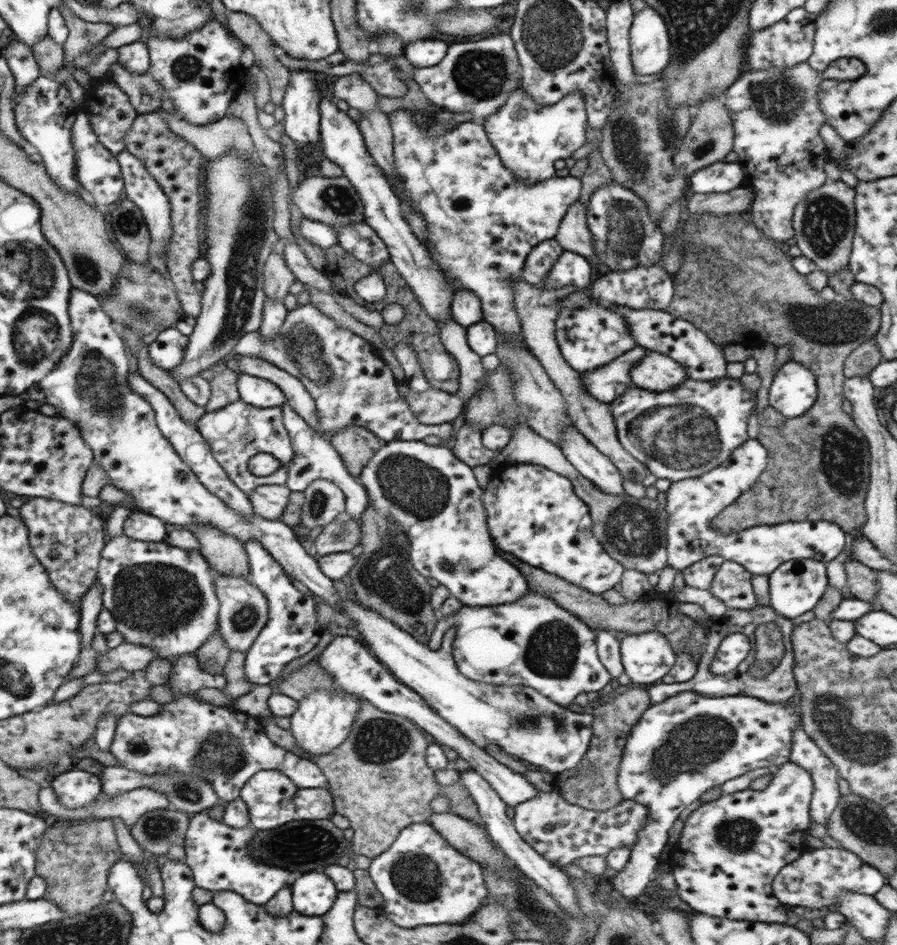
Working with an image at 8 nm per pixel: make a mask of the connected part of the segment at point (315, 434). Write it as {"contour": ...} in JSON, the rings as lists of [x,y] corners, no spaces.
{"contour":[[[287,402],[281,406],[283,412],[283,423],[288,434],[291,436],[292,449],[294,449],[294,458],[288,467],[288,478],[285,485],[296,492],[303,490],[316,479],[326,479],[339,486],[345,494],[345,512],[352,518],[360,521],[363,512],[369,506],[369,498],[366,489],[358,479],[350,476],[346,470],[344,461],[329,438],[322,436],[314,427],[311,427]]]}

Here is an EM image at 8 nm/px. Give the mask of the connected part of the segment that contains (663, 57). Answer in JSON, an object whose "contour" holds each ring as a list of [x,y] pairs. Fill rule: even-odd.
{"contour":[[[650,8],[636,11],[630,30],[630,58],[636,75],[656,74],[670,62],[666,22]]]}

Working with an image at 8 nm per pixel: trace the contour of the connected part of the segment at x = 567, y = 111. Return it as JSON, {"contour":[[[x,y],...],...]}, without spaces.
{"contour":[[[520,82],[519,87],[510,93],[506,104],[486,118],[482,125],[502,164],[516,177],[516,181],[537,185],[555,176],[556,160],[570,158],[587,143],[587,106],[580,88],[548,106],[536,104],[535,99],[521,86]]]}

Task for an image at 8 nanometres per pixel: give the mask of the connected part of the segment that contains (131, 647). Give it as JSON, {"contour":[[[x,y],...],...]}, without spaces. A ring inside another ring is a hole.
{"contour":[[[123,642],[120,647],[109,649],[106,653],[98,656],[96,672],[109,673],[118,669],[125,669],[128,672],[145,670],[152,660],[158,659],[154,649],[144,647],[143,644],[130,644]]]}

